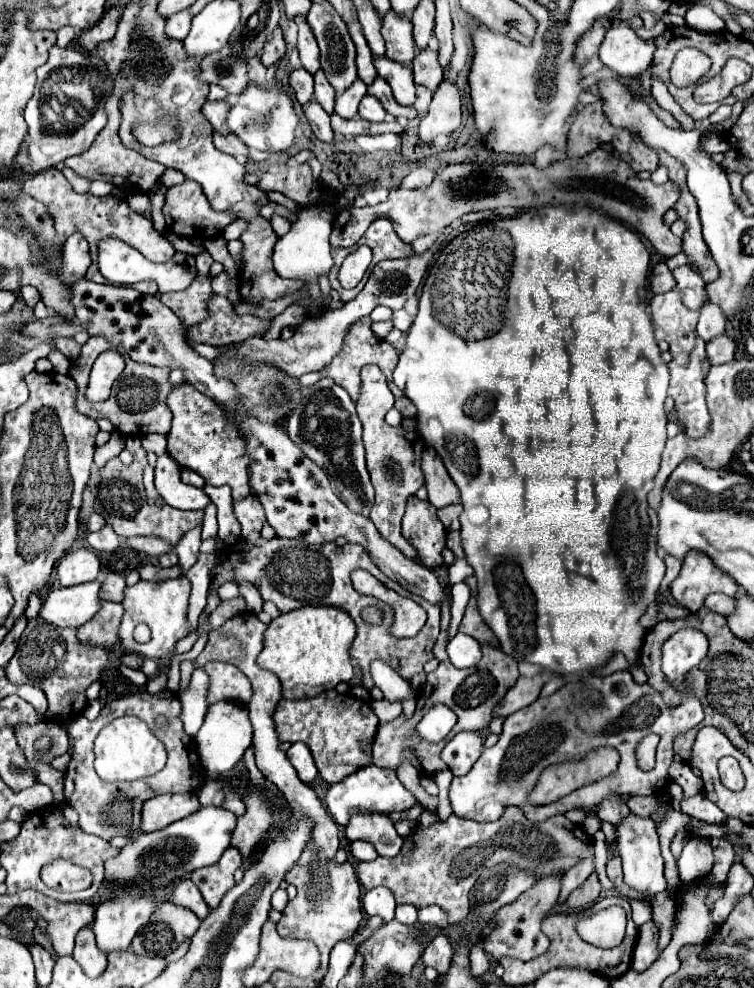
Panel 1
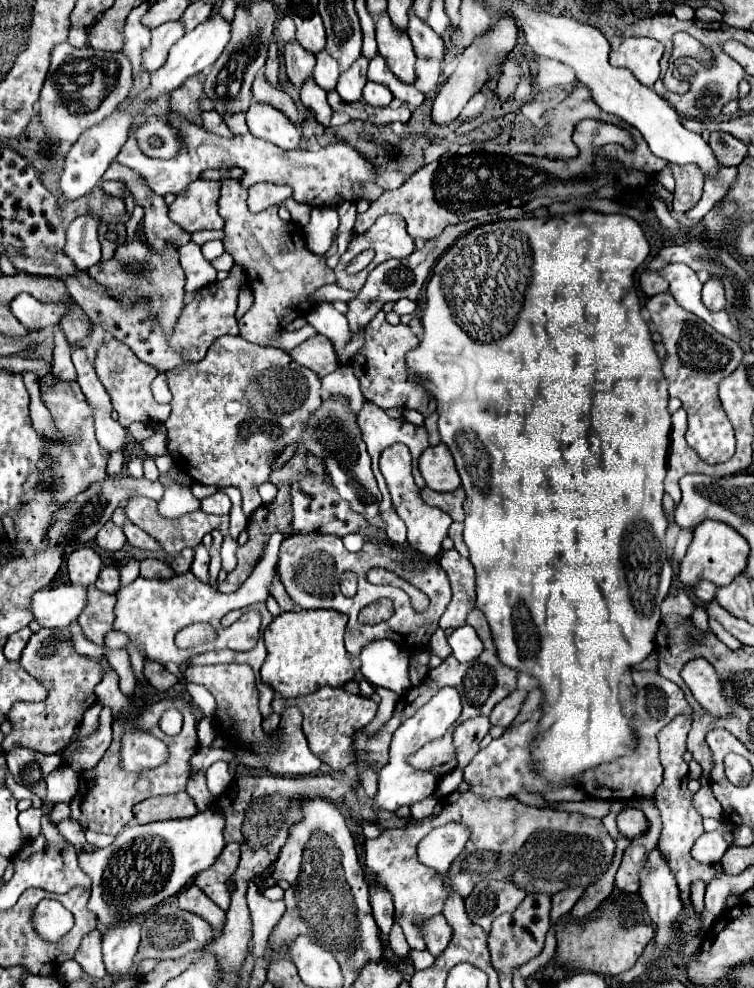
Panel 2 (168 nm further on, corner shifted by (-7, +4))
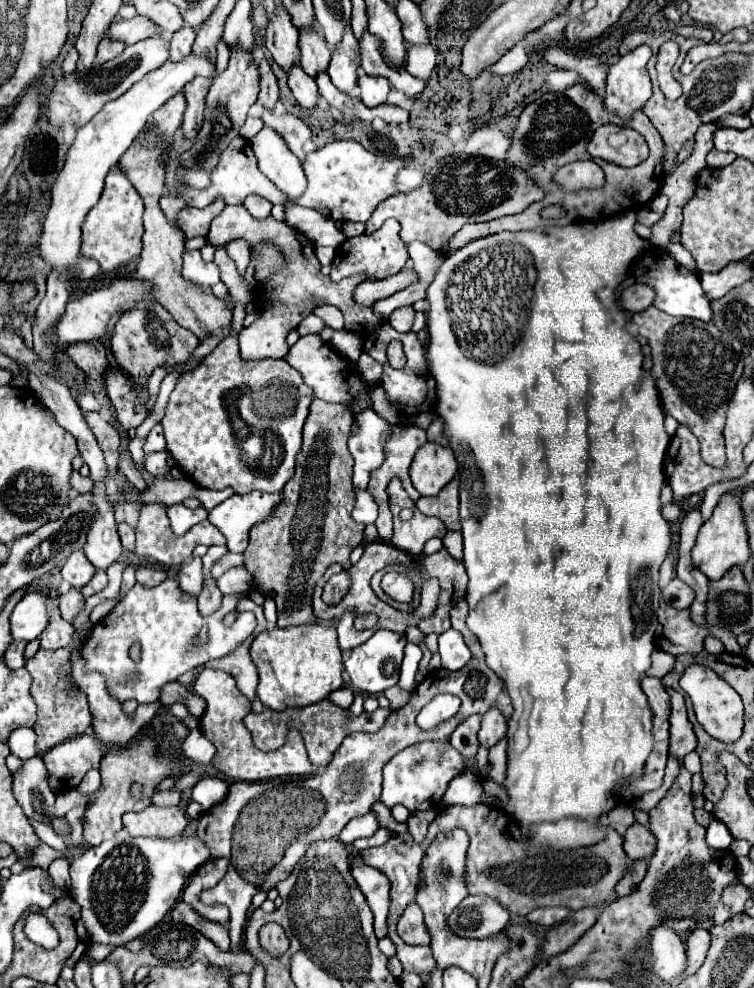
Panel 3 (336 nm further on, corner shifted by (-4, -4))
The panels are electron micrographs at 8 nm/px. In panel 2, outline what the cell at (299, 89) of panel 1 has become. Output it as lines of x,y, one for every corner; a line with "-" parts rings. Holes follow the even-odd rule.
288,41
284,45
282,55
284,55
288,79
294,83
296,89
300,89
304,81
312,75
312,67
316,63
314,55
310,51
304,51
304,47
300,47
298,41

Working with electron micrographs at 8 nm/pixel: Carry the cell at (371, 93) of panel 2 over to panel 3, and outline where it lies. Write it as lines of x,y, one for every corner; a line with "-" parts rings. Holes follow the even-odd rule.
369,75
359,77
359,89
361,89
361,101
367,107
377,107
387,103
387,93
389,93
389,81
387,79
373,79

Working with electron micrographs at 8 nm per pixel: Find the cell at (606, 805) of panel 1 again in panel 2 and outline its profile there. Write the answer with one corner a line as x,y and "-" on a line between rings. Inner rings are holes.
626,809
618,815
618,829
626,839
636,839
646,833
648,821
640,809

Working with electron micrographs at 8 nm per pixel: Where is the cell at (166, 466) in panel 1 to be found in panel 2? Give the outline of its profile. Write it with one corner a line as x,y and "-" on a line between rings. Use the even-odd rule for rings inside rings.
214,493
212,497
202,501
202,509
210,515
228,515
230,507
232,507
232,503
224,493

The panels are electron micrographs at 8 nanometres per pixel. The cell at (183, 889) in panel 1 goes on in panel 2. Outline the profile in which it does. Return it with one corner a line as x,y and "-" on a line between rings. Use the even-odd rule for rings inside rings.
188,885
180,895
178,895
178,905
184,911
200,915
204,921
208,921
212,927
224,927
226,913
214,905
196,885

